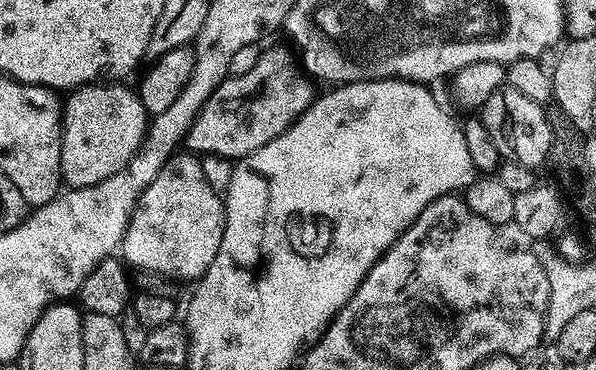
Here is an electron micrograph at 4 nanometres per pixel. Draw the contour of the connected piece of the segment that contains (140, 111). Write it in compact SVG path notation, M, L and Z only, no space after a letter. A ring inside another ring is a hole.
M92 84L70 91L66 95L63 108L63 182L68 187L80 190L86 186L101 184L101 180L109 180L109 176L117 176L117 172L126 170L131 163L131 157L139 151L139 146L143 143L148 125L149 115L141 104L138 93L134 89L126 90L123 84Z

